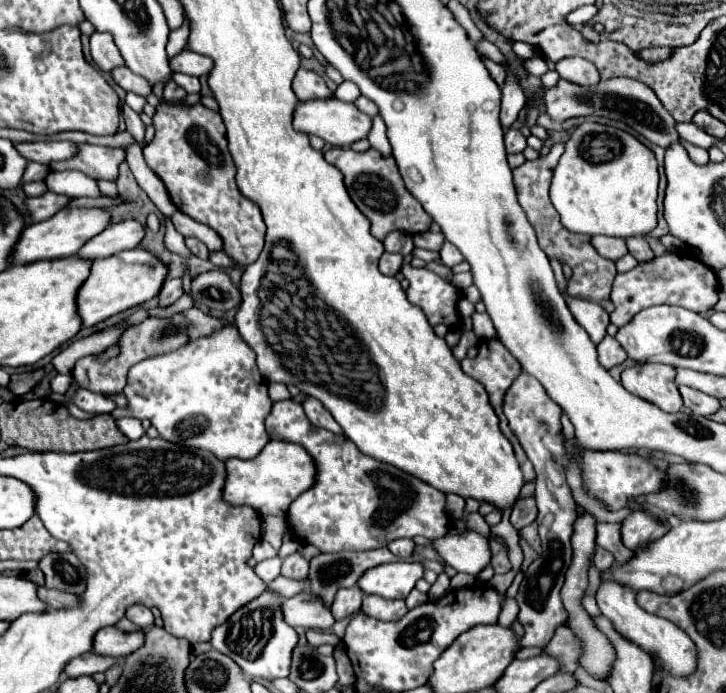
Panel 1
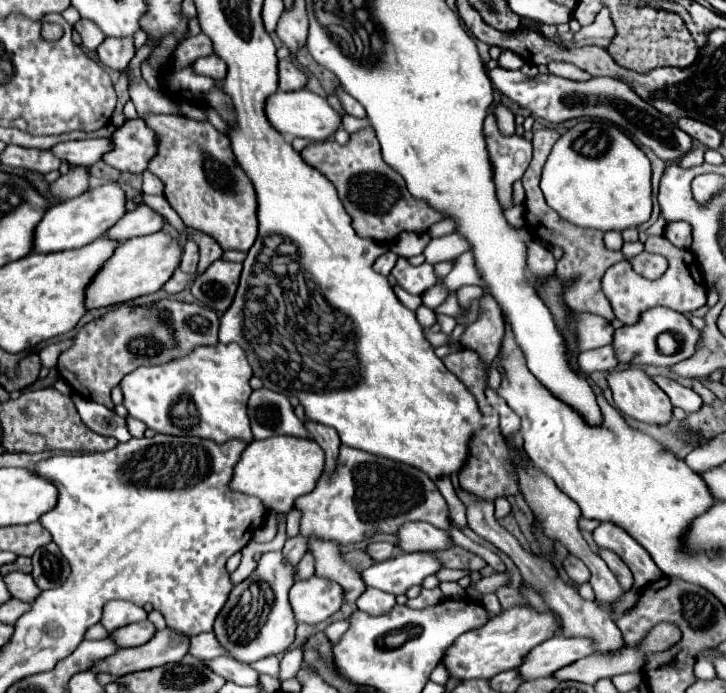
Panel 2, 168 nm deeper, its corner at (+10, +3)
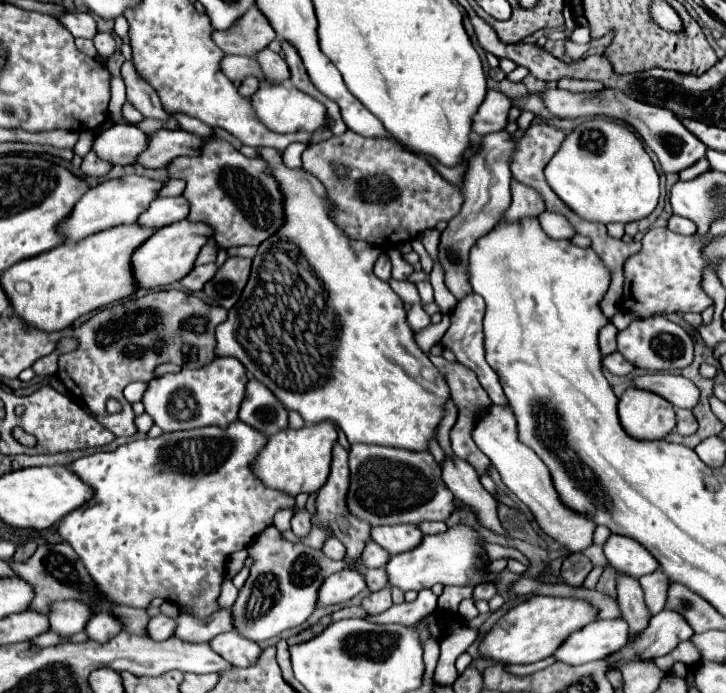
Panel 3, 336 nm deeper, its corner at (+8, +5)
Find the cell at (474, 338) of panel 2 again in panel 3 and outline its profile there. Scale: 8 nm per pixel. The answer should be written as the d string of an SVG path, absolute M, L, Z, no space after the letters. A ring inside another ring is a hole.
M470 294L470 296L466 296L464 300L460 300L460 302L456 304L456 308L452 310L452 314L450 314L452 324L450 324L448 332L446 332L444 338L442 338L442 346L444 346L444 348L448 346L448 348L456 354L458 362L462 362L464 366L468 366L470 370L474 370L474 372L478 374L478 380L480 380L482 388L488 392L488 396L490 396L490 400L492 400L494 404L508 404L508 400L506 400L506 396L504 396L504 392L502 392L498 374L488 366L488 362L486 362L486 358L484 358L484 334L482 334L484 312L486 312L484 300L482 300L478 294Z

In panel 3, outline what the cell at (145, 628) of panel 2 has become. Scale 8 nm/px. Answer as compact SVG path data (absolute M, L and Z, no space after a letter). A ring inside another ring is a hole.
M154 616L150 618L150 624L148 624L148 634L152 640L168 640L170 636L174 636L174 630L176 630L176 620L170 618L170 616Z

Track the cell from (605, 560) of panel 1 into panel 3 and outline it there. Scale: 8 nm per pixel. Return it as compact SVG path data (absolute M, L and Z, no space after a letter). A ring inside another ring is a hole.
M570 554L568 558L564 558L560 576L570 586L582 586L590 570L592 570L592 562L584 554Z

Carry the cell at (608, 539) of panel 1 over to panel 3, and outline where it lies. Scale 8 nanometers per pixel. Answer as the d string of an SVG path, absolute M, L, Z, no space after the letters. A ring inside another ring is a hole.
M620 576L616 588L618 588L618 604L620 604L622 618L630 624L628 640L632 640L648 626L650 612L646 608L644 594L642 594L638 580L634 580L630 576Z

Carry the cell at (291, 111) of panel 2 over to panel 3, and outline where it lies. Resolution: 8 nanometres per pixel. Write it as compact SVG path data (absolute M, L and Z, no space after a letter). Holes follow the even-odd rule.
M260 84L258 90L250 96L250 104L254 108L256 118L264 126L268 126L268 130L278 134L296 132L296 130L314 132L326 122L326 108L320 102L316 102L312 96L294 88L292 84Z

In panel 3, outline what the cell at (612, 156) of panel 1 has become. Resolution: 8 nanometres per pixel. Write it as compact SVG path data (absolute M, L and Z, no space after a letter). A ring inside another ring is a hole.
M586 120L576 126L544 170L552 190L584 220L634 222L646 218L658 204L658 172L642 142L626 126L612 120Z

